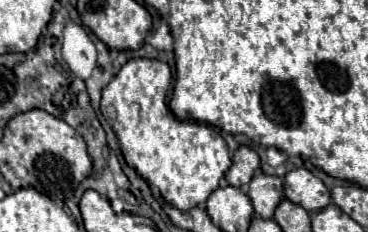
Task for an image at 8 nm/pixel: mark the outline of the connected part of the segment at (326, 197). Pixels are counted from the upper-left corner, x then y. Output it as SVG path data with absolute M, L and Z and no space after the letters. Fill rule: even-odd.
M295 169L285 175L285 197L309 213L317 213L331 203L331 191L307 169Z

